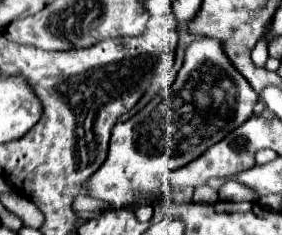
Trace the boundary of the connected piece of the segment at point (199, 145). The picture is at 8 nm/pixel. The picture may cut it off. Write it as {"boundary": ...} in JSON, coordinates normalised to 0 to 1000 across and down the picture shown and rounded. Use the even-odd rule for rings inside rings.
{"boundary":[[[741,157],[688,170],[656,213],[645,294],[631,302],[603,387],[574,379],[504,472],[489,472],[489,489],[475,489],[468,506],[454,506],[440,523],[404,532],[383,677],[312,770],[319,838],[390,864],[397,889],[426,889],[440,872],[482,864],[489,838],[518,830],[525,813],[553,821],[574,787],[589,787],[589,770],[560,762],[567,745],[589,753],[596,728],[652,711],[660,694],[709,668],[738,626],[773,609],[787,583],[801,583],[823,549],[851,540],[872,506],[887,506],[901,438],[908,438],[901,379],[823,285],[823,268],[809,260],[809,243],[787,217],[787,183]]]}

